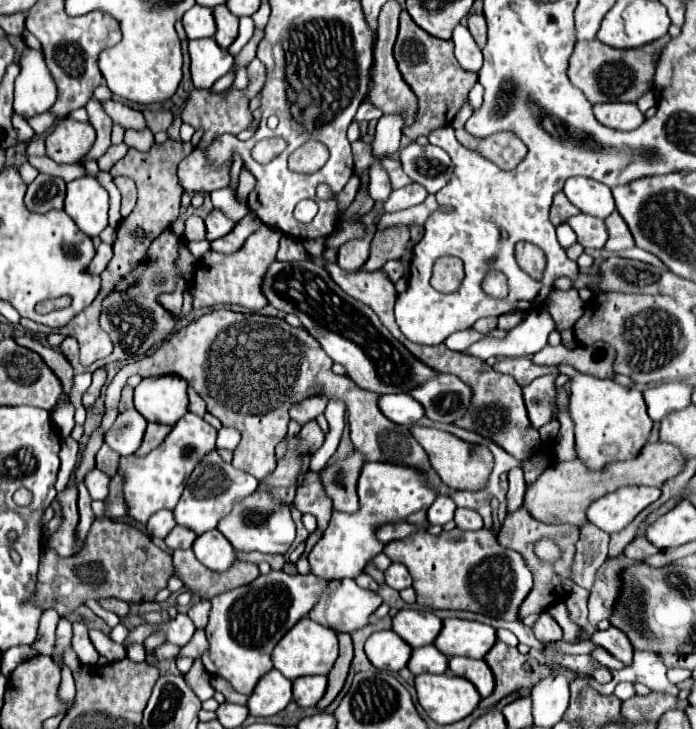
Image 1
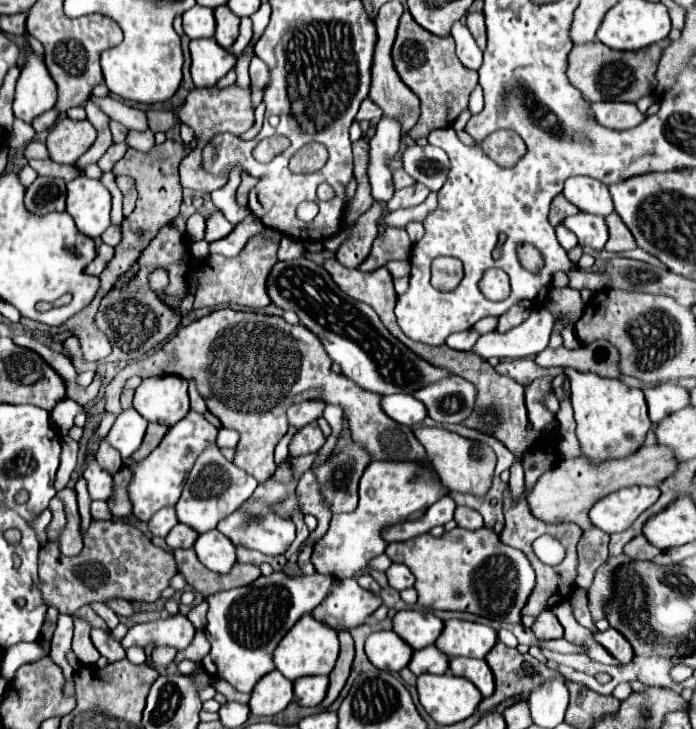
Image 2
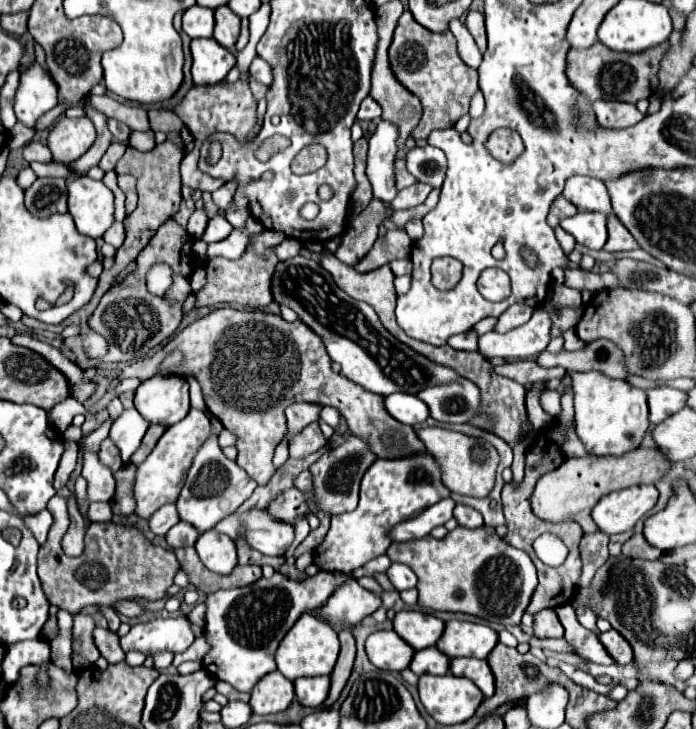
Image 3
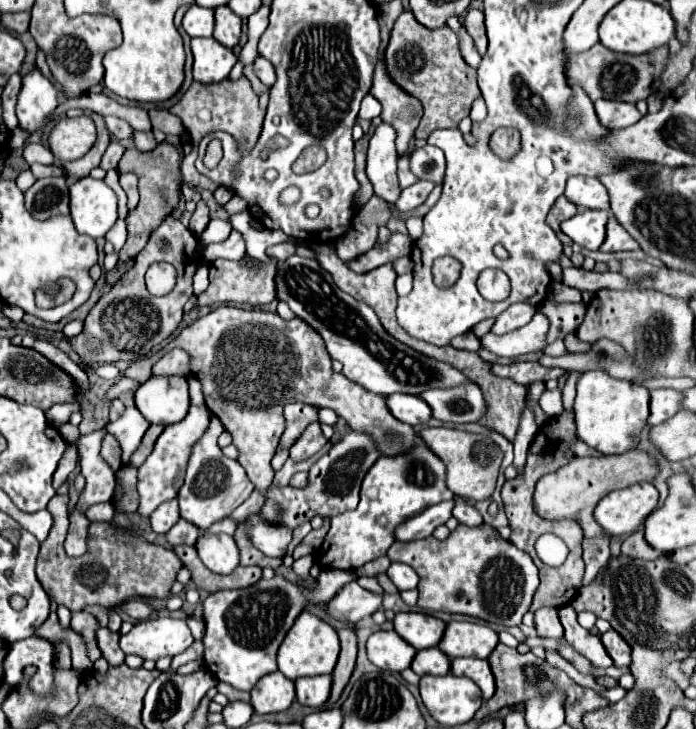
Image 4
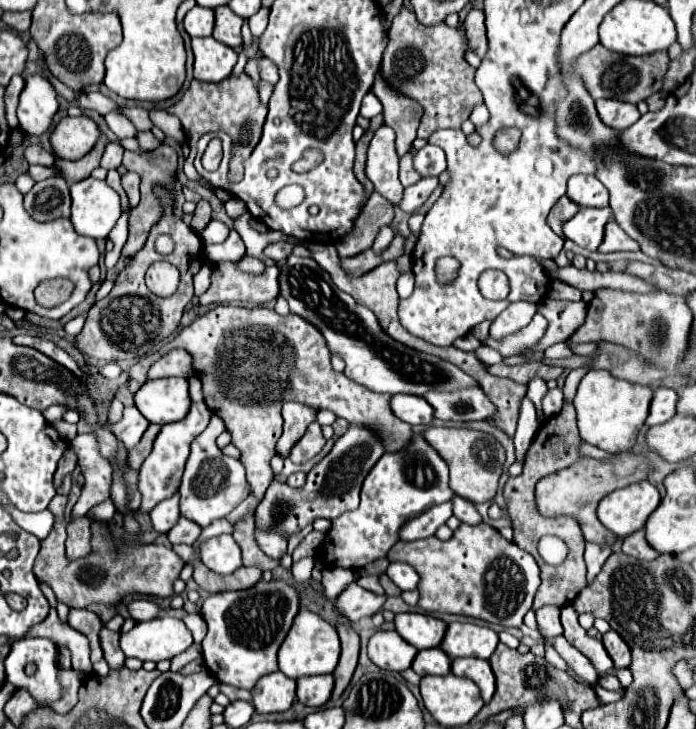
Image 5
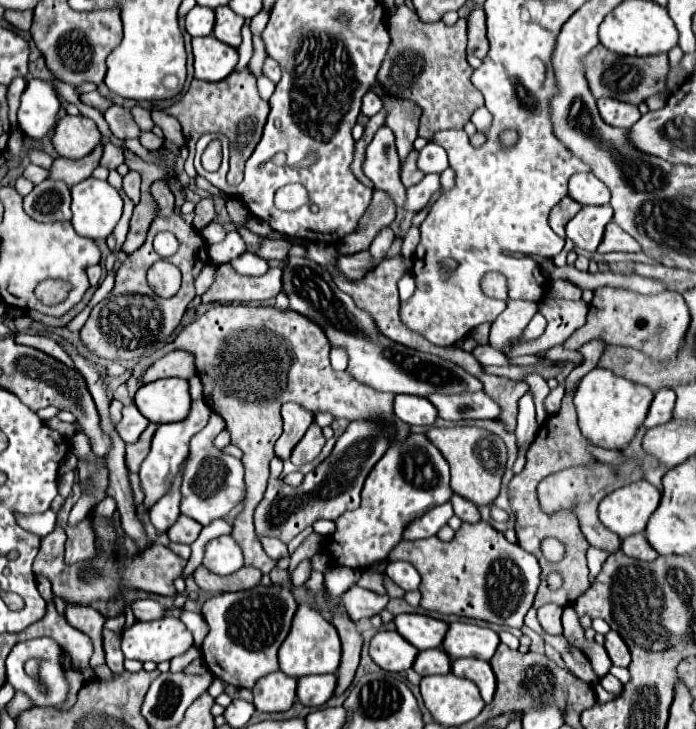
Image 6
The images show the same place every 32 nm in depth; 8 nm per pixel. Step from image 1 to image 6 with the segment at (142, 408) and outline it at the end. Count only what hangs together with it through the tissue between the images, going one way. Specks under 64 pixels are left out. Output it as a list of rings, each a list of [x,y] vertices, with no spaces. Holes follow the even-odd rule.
[[[162,378],[144,384],[134,396],[136,408],[154,424],[180,422],[190,412],[188,380]]]

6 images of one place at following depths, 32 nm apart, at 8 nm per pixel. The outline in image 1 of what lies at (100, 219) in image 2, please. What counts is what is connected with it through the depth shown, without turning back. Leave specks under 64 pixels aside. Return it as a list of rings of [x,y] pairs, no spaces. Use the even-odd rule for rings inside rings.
[[[96,178],[72,180],[66,188],[64,212],[84,234],[94,238],[108,226],[108,192]]]

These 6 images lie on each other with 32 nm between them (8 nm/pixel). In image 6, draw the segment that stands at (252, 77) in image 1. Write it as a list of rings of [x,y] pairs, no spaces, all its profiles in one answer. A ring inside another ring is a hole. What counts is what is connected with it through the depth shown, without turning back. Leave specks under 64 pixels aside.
[[[266,58],[264,66],[262,66],[262,74],[276,84],[280,80],[280,66],[278,66],[278,62],[272,60],[272,58]]]

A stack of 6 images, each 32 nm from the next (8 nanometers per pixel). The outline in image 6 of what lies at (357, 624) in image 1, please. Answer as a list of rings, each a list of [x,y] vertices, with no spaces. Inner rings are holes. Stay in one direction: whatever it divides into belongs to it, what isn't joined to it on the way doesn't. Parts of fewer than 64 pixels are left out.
[[[356,584],[348,588],[348,592],[344,592],[344,598],[340,598],[340,606],[354,622],[358,622],[360,618],[372,618],[374,614],[380,614],[386,608],[386,604],[388,596],[380,596]]]

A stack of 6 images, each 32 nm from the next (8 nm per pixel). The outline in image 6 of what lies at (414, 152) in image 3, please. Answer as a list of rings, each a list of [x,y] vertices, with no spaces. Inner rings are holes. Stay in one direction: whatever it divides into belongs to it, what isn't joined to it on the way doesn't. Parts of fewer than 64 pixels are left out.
[[[428,142],[420,152],[418,152],[418,160],[416,166],[424,172],[424,174],[440,174],[448,168],[448,156],[446,150],[438,144]]]

